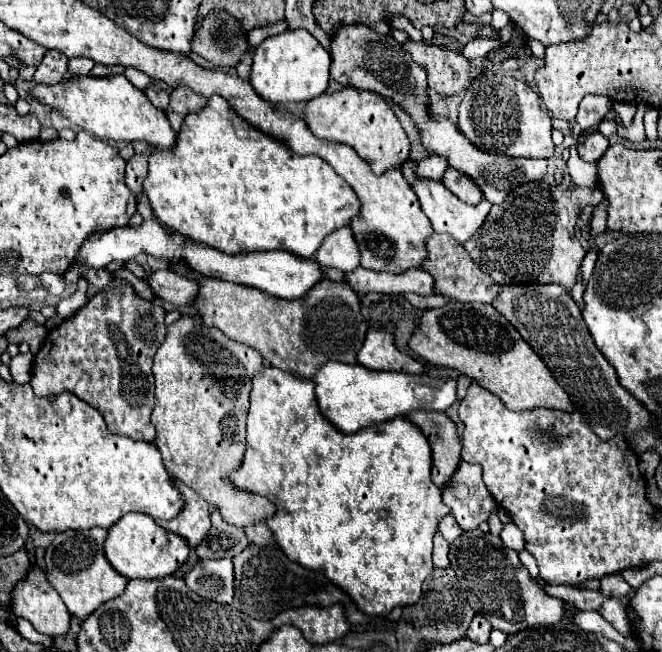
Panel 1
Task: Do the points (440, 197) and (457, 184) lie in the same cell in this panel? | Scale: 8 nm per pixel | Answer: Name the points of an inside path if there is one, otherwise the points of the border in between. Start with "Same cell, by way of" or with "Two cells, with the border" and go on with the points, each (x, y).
Two cells, with the border (442, 182), (453, 195), (456, 195), (456, 198), (469, 205), (475, 206), (483, 200)

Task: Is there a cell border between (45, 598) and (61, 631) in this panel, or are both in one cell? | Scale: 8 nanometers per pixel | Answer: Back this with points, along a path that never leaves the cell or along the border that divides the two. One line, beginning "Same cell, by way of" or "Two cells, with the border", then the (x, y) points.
Same cell, by way of (58, 617)

